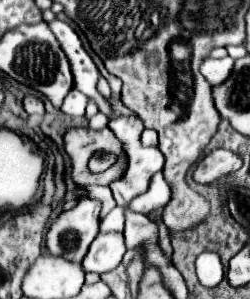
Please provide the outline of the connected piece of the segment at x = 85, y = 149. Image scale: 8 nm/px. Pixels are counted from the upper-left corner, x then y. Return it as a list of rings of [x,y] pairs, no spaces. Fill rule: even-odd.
[[[72,128],[64,136],[66,152],[72,158],[72,176],[78,186],[86,184],[110,184],[114,180],[120,180],[126,172],[126,156],[122,150],[122,144],[118,138],[110,132],[110,128],[102,128],[98,132],[90,128]],[[96,150],[104,150],[116,156],[116,162],[102,174],[90,174],[88,172],[88,160]]]

